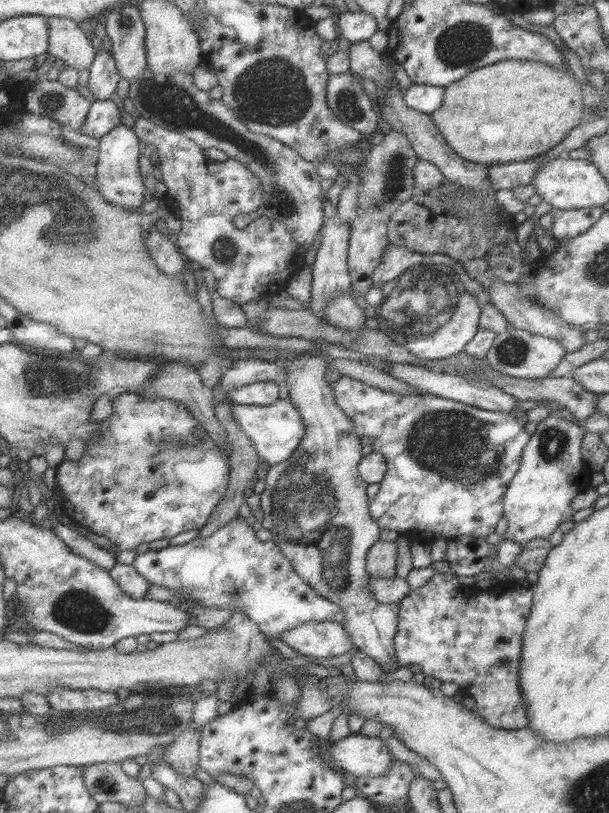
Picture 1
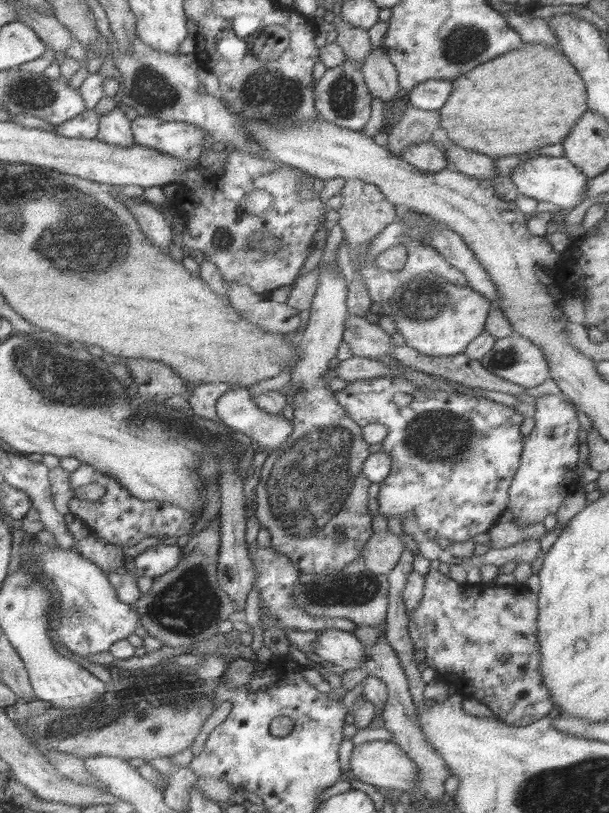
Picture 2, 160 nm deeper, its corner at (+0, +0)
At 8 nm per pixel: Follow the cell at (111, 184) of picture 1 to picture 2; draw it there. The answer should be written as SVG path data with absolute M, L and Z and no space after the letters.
M118 107L106 113L101 118L101 130L97 139L115 146L135 146L136 141L129 116Z

